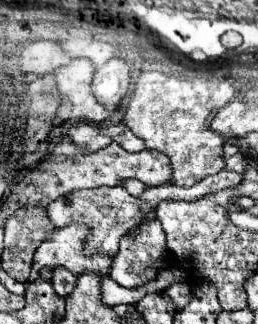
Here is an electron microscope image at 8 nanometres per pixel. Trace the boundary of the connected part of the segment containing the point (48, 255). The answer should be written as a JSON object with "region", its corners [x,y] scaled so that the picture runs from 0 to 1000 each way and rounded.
{"region":[[[275,691],[252,704],[213,704],[205,728],[174,747],[136,778],[128,821],[120,821],[120,858],[136,864],[167,827],[221,827],[244,821],[275,833],[283,846],[306,840],[391,840],[415,846],[430,833],[438,796],[391,784],[391,790],[329,790],[322,784],[322,753],[337,735],[345,710],[322,691]]]}

